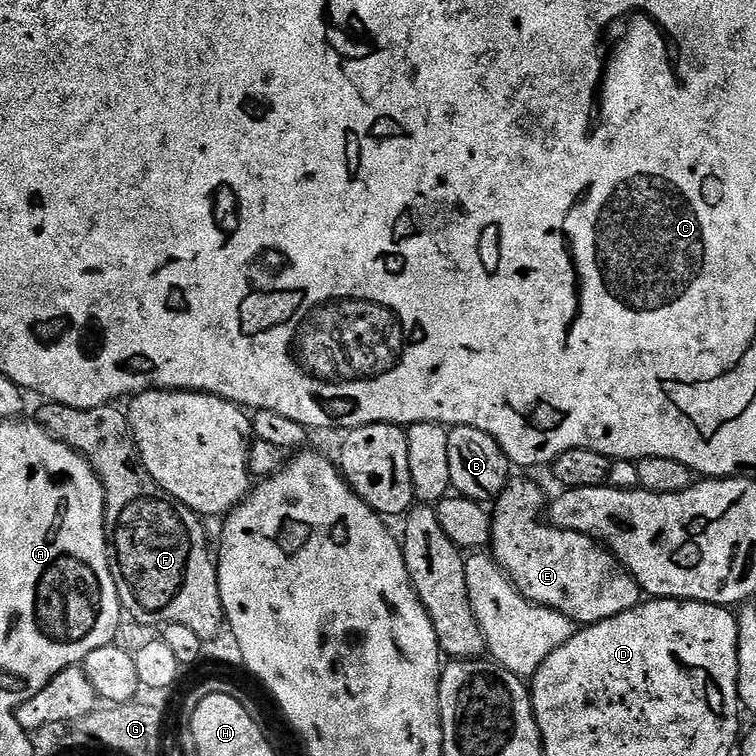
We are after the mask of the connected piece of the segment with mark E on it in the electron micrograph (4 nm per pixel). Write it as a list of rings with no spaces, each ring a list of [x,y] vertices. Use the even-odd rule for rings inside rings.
[[[513,478],[504,487],[504,493],[496,497],[490,552],[533,604],[552,608],[577,625],[597,624],[606,618],[614,618],[626,610],[636,608],[642,603],[642,589],[639,582],[628,573],[628,569],[603,544],[591,540],[586,534],[555,528],[551,522],[546,522],[544,492],[532,480]]]

